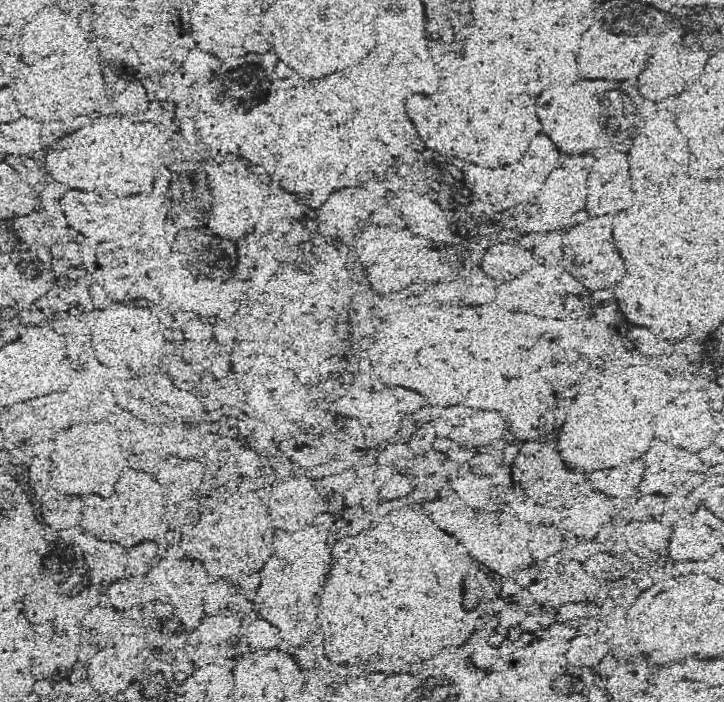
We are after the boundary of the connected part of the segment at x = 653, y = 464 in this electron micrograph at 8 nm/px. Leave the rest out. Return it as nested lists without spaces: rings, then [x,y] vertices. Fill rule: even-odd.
[[[654,439],[644,455],[646,471],[640,481],[640,493],[670,495],[680,483],[698,473],[700,461],[696,453],[676,447],[672,443]]]

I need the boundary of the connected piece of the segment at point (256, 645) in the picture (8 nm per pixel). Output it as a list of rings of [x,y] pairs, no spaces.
[[[256,619],[250,625],[248,641],[250,641],[252,649],[272,649],[272,647],[278,647],[282,637],[280,637],[280,633],[270,623],[266,623],[262,619]]]

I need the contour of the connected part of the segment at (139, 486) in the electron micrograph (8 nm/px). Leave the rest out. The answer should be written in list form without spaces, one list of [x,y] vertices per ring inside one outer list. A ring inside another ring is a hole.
[[[126,469],[114,493],[108,499],[100,495],[84,497],[84,513],[80,525],[86,533],[94,535],[100,541],[120,543],[122,547],[130,549],[136,543],[160,533],[163,527],[161,513],[163,513],[162,489],[156,485],[156,481],[142,471]]]

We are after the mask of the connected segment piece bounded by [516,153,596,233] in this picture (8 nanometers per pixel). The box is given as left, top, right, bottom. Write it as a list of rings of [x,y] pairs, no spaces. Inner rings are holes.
[[[582,153],[582,155],[572,155],[568,161],[560,163],[542,183],[538,197],[528,205],[516,207],[520,225],[524,225],[524,229],[540,233],[540,231],[556,231],[564,227],[568,221],[572,221],[572,217],[580,209],[584,209],[584,203],[588,199],[588,173],[594,161],[596,157],[592,153]]]

